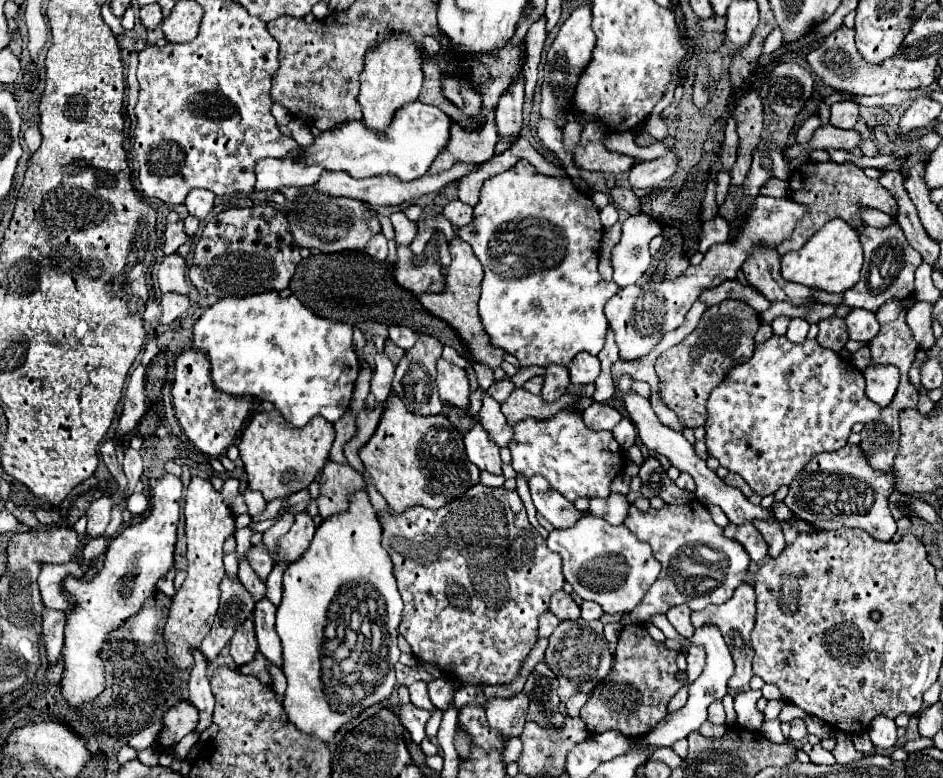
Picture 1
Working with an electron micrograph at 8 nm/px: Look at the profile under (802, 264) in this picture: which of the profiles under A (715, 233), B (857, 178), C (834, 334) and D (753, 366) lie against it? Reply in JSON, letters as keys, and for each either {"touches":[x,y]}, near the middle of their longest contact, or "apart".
{"A":"apart","B":{"touches":[819,229]},"C":"apart","D":"apart"}

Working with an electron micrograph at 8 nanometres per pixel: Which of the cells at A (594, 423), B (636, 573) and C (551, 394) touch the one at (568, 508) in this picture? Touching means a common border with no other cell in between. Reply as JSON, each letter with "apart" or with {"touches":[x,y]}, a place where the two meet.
{"A":"apart","B":{"touches":[570,525]},"C":"apart"}

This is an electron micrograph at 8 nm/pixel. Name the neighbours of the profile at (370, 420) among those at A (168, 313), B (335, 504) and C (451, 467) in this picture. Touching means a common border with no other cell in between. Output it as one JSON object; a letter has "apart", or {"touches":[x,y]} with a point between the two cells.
{"A":"apart","B":{"touches":[353,468]},"C":{"touches":[370,437]}}

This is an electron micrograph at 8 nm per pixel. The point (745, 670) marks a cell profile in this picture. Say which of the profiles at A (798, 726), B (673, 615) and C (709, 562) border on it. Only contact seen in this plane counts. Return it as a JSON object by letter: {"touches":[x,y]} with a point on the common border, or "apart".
{"A":"apart","B":{"touches":[690,620]},"C":{"touches":[720,603]}}

